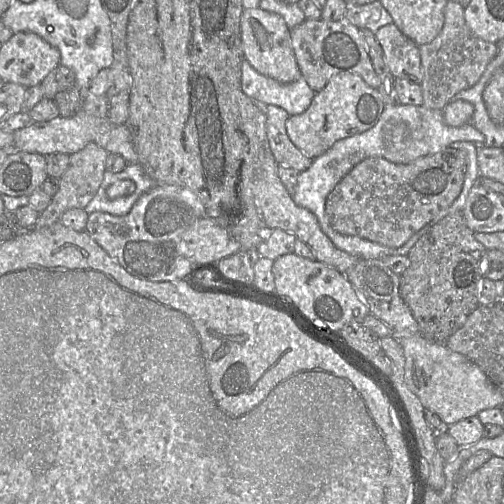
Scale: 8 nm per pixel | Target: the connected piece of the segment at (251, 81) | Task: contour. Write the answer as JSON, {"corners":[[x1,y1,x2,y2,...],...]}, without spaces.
{"corners":[[243,59,241,65,241,89,251,99,261,101,266,105,275,105,283,108,289,116,304,112,309,107,316,93,302,77,291,83,280,83,257,72,245,59]]}

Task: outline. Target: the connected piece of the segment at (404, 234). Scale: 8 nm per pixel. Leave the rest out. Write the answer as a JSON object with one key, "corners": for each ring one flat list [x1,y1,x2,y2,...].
{"corners":[[452,147,406,164,367,157,353,166,331,190,325,212,332,228,340,234,400,247,455,201,462,190,467,167,467,153]]}

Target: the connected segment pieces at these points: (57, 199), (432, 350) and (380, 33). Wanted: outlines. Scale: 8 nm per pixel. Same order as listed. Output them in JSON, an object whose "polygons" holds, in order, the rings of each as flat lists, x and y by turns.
{"polygons":[[[88,143,83,149,69,155,68,167,59,178,59,189,52,196,50,204,40,213,33,228,49,226,59,221,64,212,72,208,84,209,96,195,106,171,105,162,108,152,96,144]],[[420,333,399,337,405,357,405,380,427,410,437,413,448,425,472,417,484,410,503,405,501,392,492,384,482,369,464,355,452,351,445,343,433,343]],[[394,24,382,26,375,32,384,61,395,78,421,84,422,67,419,46,405,36]]]}

